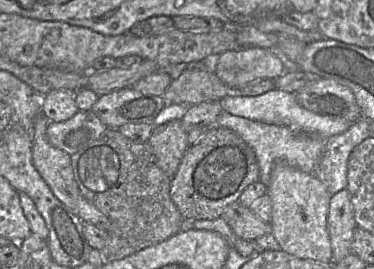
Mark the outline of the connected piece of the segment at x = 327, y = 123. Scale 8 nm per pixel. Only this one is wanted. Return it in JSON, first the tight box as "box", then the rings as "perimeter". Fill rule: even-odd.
{"box":[218,89,353,140],"perimeter":[[[278,89],[269,90],[258,96],[226,96],[218,102],[224,111],[232,115],[267,124],[293,127],[307,133],[316,133],[326,140],[331,136],[343,133],[353,123],[348,120],[334,119],[313,113],[298,104],[295,93]]]}

